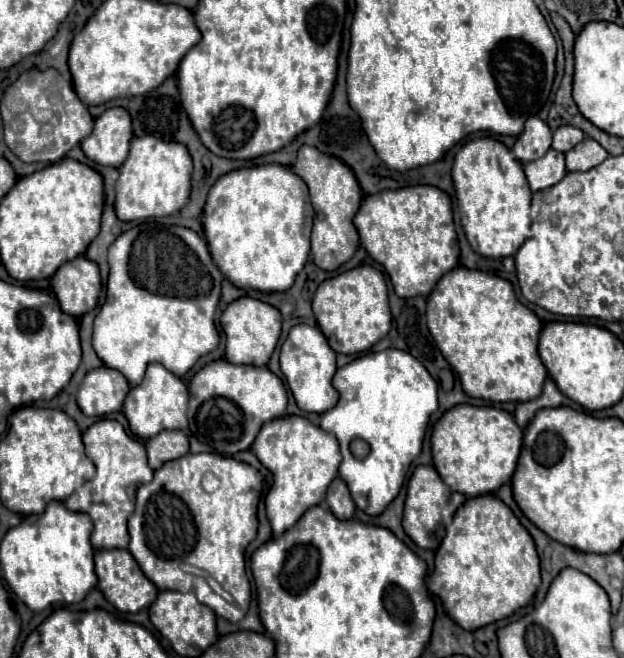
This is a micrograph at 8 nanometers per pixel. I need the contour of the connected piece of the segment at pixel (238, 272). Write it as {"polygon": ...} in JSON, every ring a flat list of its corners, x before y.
{"polygon":[[266,164,220,176,208,192,202,224,212,260,232,286,284,292,308,262,312,220,314,210,304,180,286,166]]}

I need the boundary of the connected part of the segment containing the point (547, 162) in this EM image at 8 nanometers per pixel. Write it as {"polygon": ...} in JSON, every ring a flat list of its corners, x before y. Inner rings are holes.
{"polygon":[[550,148,542,158,524,164,524,172,526,172,526,178,528,178,532,192,550,188,566,176,564,154]]}

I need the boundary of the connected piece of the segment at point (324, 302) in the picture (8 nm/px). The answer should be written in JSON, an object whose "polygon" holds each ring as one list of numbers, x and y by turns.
{"polygon":[[366,264,324,280,314,294,312,310,318,328,326,336,330,348,334,348,334,352,338,354,368,352,378,340,388,334,392,320,388,308,386,280,380,270]]}

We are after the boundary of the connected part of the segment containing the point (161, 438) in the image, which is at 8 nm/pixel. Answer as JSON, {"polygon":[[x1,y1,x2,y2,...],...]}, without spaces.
{"polygon":[[162,430,146,442,148,464,152,470,158,470,162,464,188,454,188,450,188,438,180,430]]}

